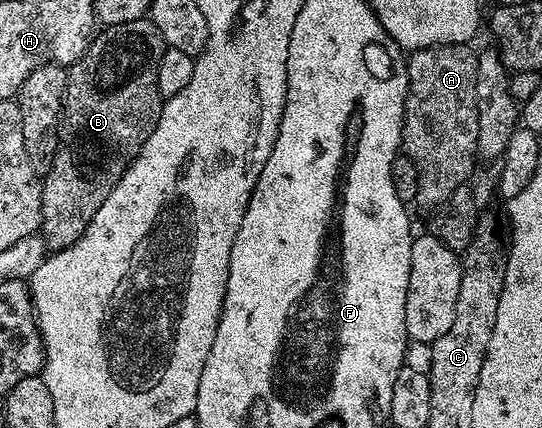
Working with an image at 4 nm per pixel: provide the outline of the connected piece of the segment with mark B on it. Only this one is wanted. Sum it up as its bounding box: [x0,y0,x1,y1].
[41,17,165,251]

